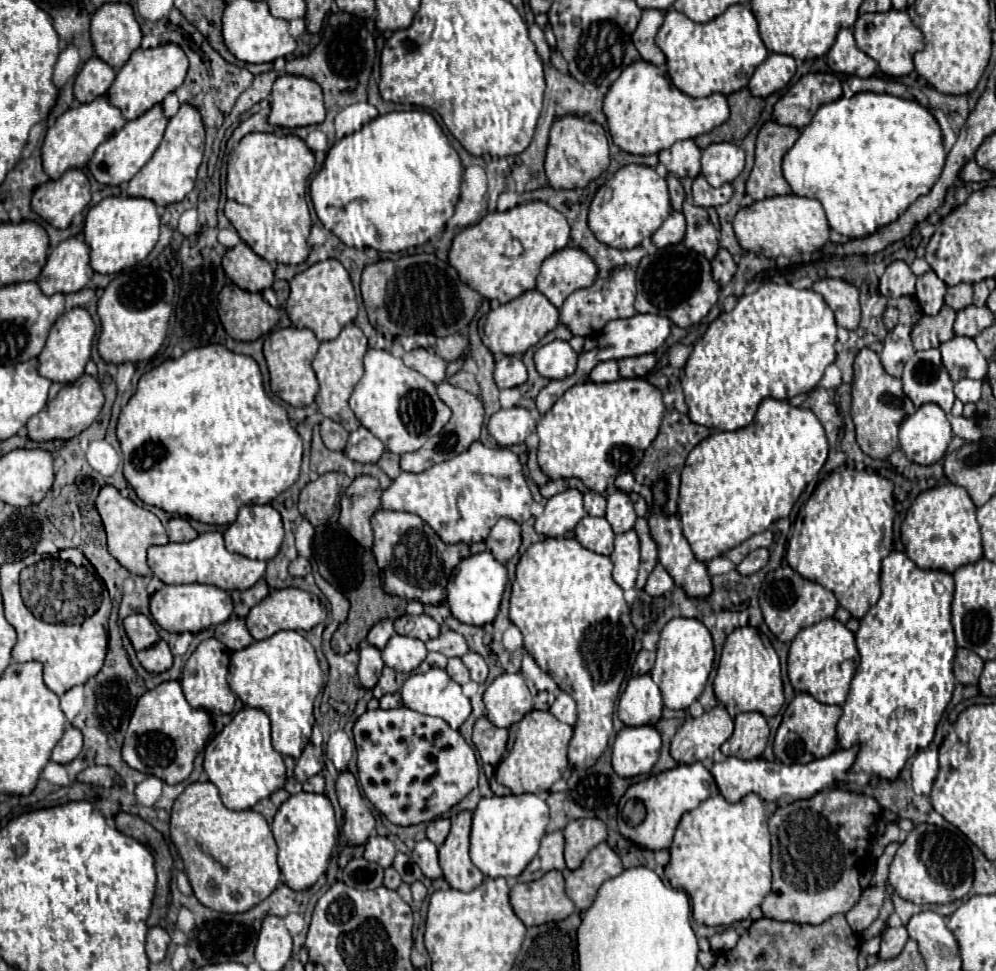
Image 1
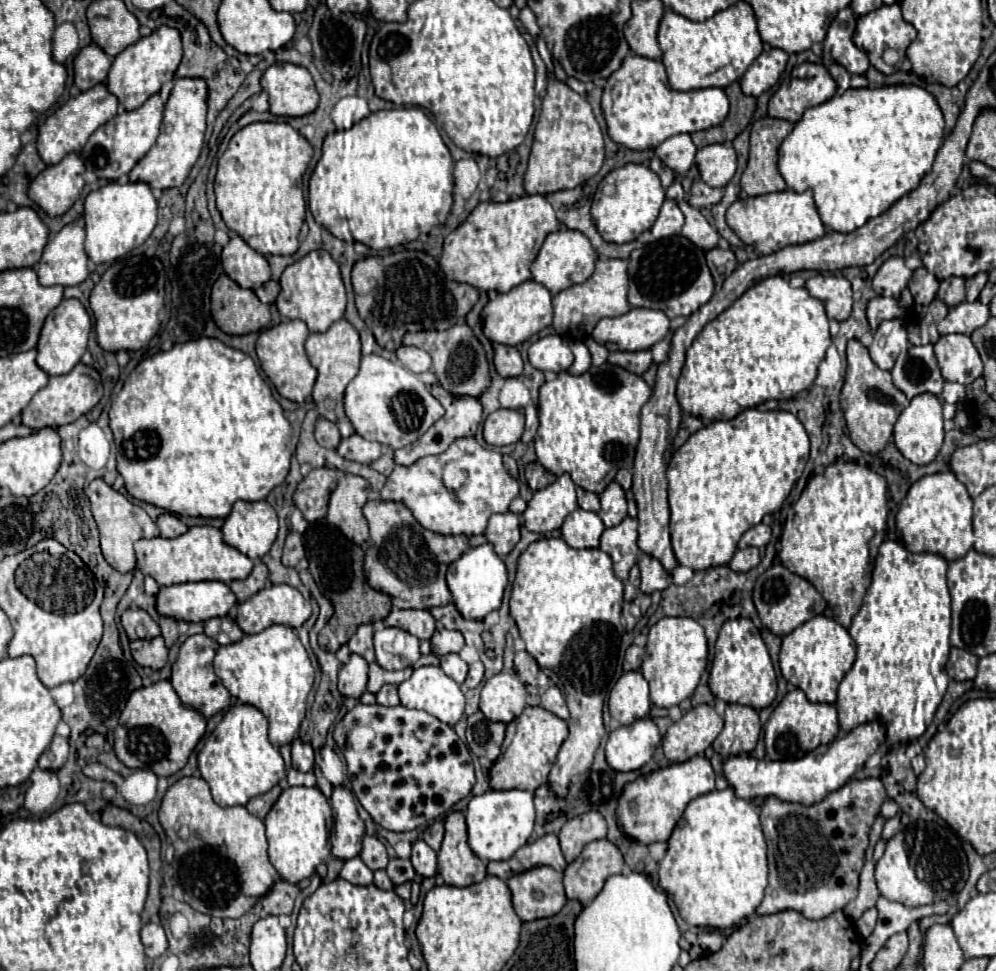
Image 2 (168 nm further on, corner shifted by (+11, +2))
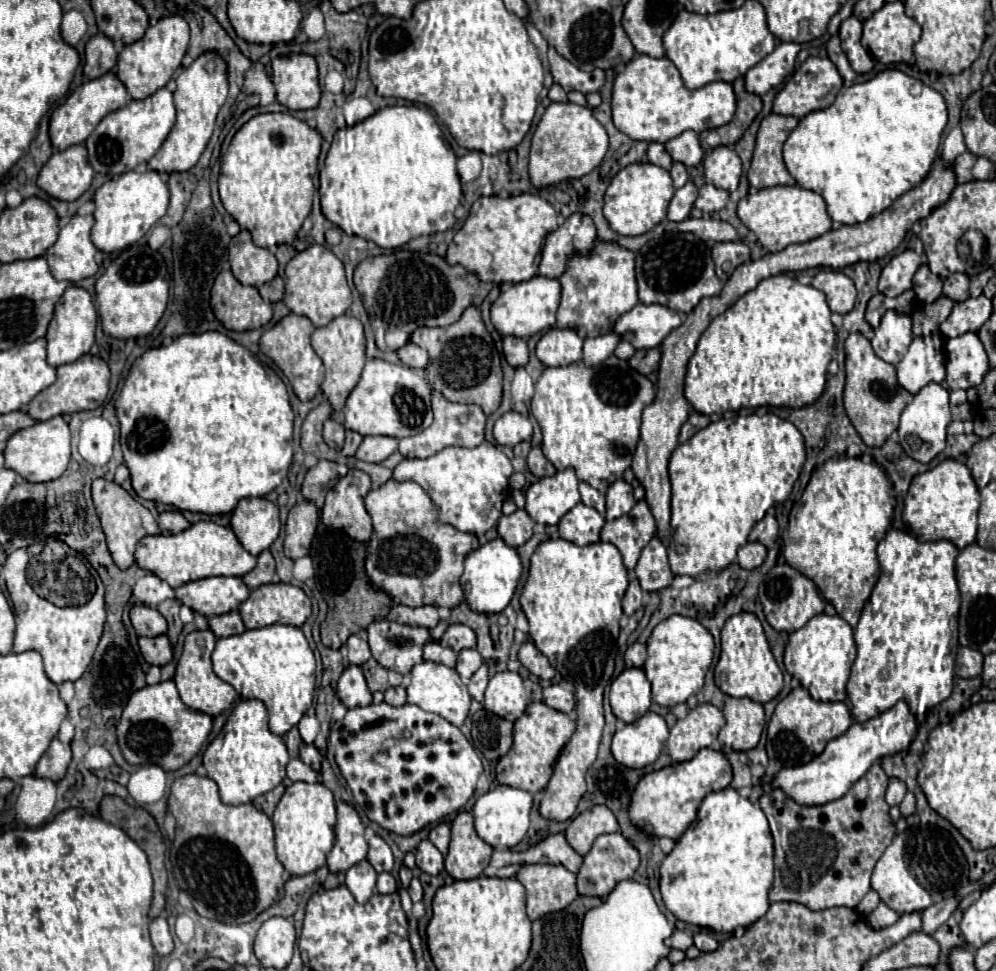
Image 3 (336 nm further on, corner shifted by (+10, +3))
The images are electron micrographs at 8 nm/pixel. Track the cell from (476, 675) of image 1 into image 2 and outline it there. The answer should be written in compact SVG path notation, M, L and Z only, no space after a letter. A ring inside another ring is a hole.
M476 661L476 663L470 665L470 671L468 671L468 677L466 677L464 685L468 689L474 689L482 683L482 679L484 679L484 665L482 665L482 661Z

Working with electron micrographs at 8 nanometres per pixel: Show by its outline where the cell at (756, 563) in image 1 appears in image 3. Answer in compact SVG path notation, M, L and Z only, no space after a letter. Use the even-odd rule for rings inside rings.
M749 542L749 544L745 544L745 546L739 548L739 552L737 552L737 562L739 562L741 568L753 570L753 568L757 568L757 566L763 564L765 556L767 556L767 550L765 550L763 544L759 544L759 542Z

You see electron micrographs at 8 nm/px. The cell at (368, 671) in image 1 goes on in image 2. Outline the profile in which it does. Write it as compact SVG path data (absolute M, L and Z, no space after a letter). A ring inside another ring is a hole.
M350 655L350 661L338 673L338 691L342 697L360 699L366 691L368 663L360 655Z

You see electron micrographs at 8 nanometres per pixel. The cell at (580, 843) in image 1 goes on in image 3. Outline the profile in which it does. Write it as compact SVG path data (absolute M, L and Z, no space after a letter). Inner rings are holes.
M593 806L581 812L577 818L573 818L573 822L567 826L565 838L577 854L585 856L591 850L597 836L617 832L617 830L619 826L613 812L603 806Z

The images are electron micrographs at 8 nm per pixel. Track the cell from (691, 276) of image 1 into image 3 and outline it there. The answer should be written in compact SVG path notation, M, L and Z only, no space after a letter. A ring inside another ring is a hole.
M667 234L647 242L635 258L639 300L643 304L661 304L679 314L691 312L701 298L721 292L721 282L715 274L711 250L705 242L691 234Z

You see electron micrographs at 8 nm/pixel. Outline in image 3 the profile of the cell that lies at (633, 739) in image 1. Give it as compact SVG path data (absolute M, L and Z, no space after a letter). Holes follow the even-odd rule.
M647 712L639 720L625 724L613 734L613 758L627 768L643 768L659 758L667 736L669 728L663 716Z

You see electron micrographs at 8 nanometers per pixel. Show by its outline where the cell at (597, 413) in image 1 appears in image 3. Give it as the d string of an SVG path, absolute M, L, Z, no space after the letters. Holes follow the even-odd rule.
M609 356L603 364L587 368L581 362L561 366L561 368L545 368L535 384L535 396L531 400L531 412L537 418L543 432L543 454L557 468L573 468L577 478L599 490L601 494L607 488L623 478L623 472L631 466L631 458L639 440L641 414L643 408L649 406L655 398L653 384L639 372L635 372L625 360L617 356Z

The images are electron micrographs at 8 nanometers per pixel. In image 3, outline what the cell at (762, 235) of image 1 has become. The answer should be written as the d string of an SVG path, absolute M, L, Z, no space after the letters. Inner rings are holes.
M773 186L757 190L739 200L737 216L757 236L767 252L779 252L789 244L809 242L831 230L831 218L825 210L825 200L811 190L799 186Z

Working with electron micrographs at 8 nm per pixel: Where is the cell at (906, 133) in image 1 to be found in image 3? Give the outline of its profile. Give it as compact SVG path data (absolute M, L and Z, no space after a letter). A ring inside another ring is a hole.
M883 70L867 82L839 90L829 108L809 112L801 118L783 146L783 160L797 186L823 196L833 222L851 226L883 212L901 194L921 184L937 158L945 124L947 108L937 90L899 70Z

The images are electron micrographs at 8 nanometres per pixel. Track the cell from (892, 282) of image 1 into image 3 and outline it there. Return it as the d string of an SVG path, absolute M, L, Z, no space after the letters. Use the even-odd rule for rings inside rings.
M905 250L891 258L891 262L881 270L879 292L885 296L899 296L911 288L911 278L921 266L921 258L913 250Z

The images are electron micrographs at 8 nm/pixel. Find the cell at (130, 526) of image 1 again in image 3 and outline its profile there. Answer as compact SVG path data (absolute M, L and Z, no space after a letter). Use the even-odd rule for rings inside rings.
M97 478L93 480L93 504L95 504L95 510L97 510L97 516L101 520L101 528L103 528L103 534L107 538L107 548L111 552L111 558L113 562L121 568L121 570L127 570L131 564L135 564L135 546L137 542L143 538L143 536L153 536L153 534L159 534L159 524L157 520L153 518L153 514L141 506L129 492L125 492L119 484L115 482L109 482L105 478Z

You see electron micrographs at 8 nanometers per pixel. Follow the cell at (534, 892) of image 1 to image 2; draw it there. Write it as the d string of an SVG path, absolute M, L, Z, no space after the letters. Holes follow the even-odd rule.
M534 867L508 879L512 903L522 921L534 921L556 915L568 901L562 885L562 873L550 867Z

